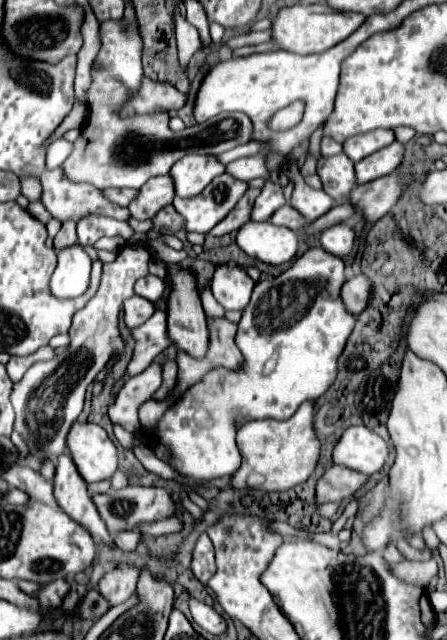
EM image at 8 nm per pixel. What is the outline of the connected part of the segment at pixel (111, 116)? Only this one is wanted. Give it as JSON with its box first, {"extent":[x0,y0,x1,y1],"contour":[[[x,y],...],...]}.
{"extent":[63,19,253,189],"contour":[[[109,19],[101,23],[99,33],[103,37],[103,47],[95,59],[99,69],[93,69],[93,83],[87,95],[89,109],[93,111],[93,121],[85,125],[81,137],[75,141],[73,153],[63,163],[63,169],[71,181],[87,181],[99,189],[141,189],[149,177],[167,175],[173,163],[187,153],[219,155],[251,141],[253,127],[245,113],[219,113],[205,123],[185,127],[179,133],[173,133],[169,129],[167,113],[135,115],[127,119],[119,117],[119,109],[127,99],[127,93],[137,91],[143,77],[143,39],[139,21],[135,19],[133,23],[125,23],[123,19]]]}

